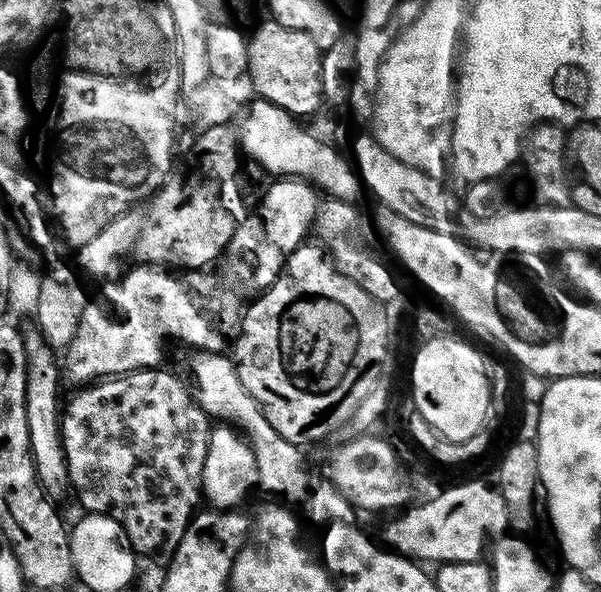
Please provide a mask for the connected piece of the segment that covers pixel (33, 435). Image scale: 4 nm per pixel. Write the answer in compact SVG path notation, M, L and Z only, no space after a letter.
M39 339L28 340L26 344L28 358L28 381L24 391L24 405L26 406L26 418L28 419L28 430L30 442L32 443L32 457L36 463L36 477L44 488L44 493L53 502L61 502L70 496L70 481L68 479L68 462L64 459L64 446L60 443L60 416L58 408L56 412L56 382L60 380L58 360L56 360L47 347L42 346Z

